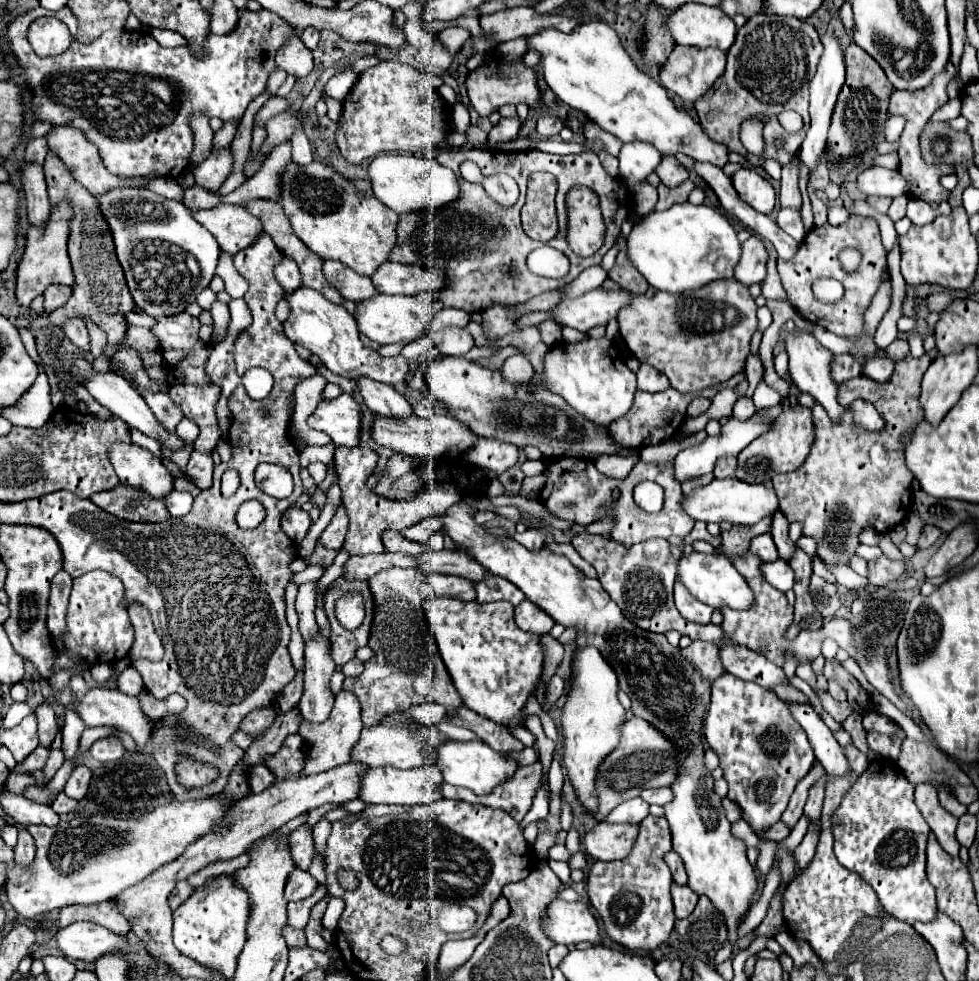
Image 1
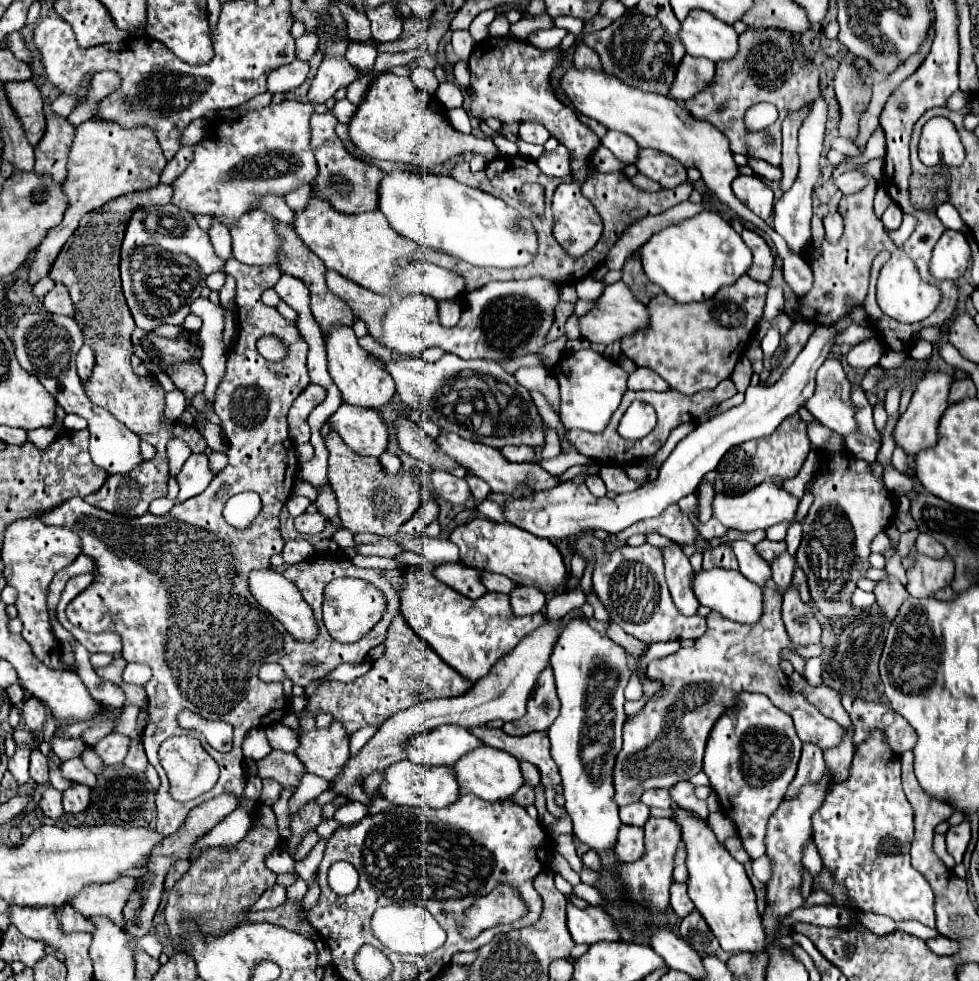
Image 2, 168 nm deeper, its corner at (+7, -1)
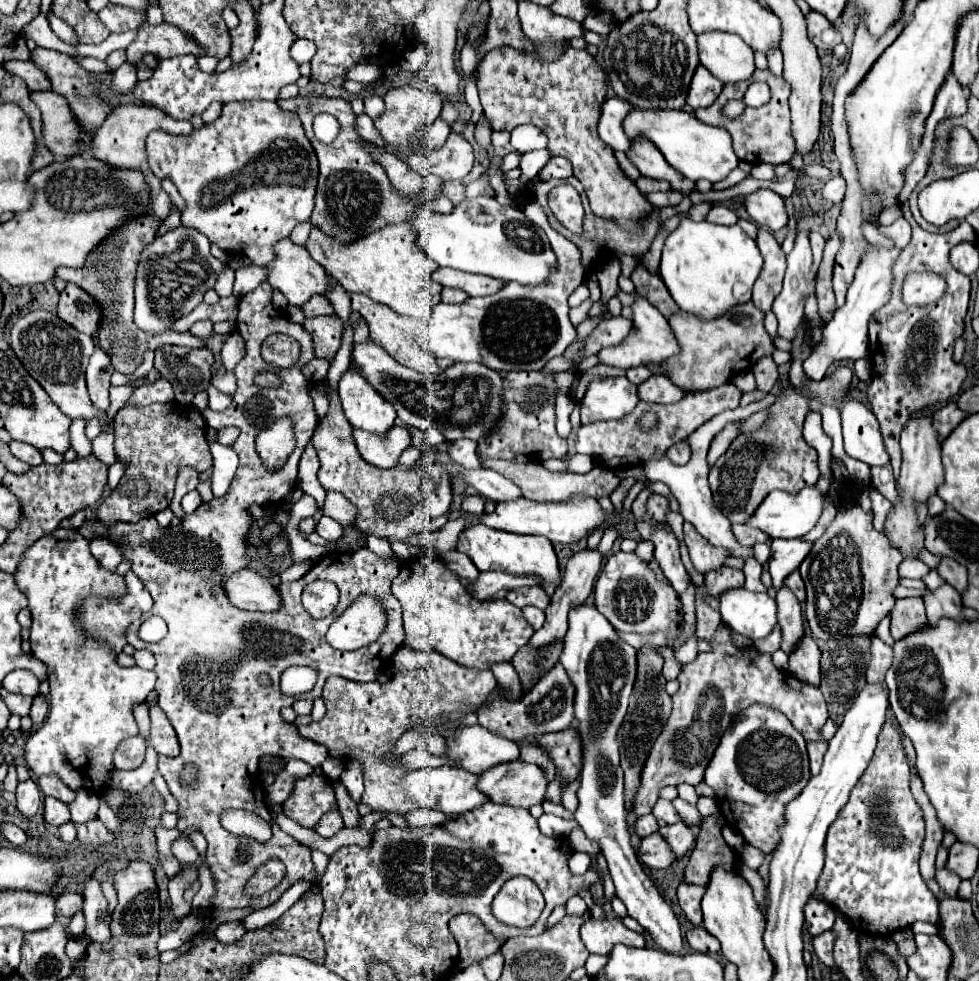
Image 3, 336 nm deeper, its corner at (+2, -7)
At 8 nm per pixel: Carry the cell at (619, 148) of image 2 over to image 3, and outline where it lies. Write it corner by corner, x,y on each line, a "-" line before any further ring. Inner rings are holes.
609,97
603,103
601,117
599,117
599,137
613,149
613,151
627,151
629,149
629,137
623,129
623,119
633,111
633,105
629,101
623,101
619,97

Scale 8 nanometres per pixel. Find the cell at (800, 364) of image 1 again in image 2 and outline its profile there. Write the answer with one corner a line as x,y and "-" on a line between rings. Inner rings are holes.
828,357
816,373
814,395
804,403
806,409
828,429
846,437
856,431
854,409
850,403
850,381
836,357

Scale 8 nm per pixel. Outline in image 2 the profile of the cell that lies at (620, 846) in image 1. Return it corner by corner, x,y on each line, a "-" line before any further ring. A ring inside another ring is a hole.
622,825
612,851
614,851
616,859
620,859
620,861
640,859
640,855
644,855
644,831
642,831
642,827

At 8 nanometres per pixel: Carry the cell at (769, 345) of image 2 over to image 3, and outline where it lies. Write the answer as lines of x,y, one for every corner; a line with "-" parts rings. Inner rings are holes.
801,229
801,231
797,231
793,251
787,255
783,291
777,295
777,299
773,303
773,313
777,315
777,321
779,321
779,335
785,339
795,339
797,331
805,325
805,313
803,313
805,301
815,291
815,277
811,277
811,267
813,267
813,255
811,255
811,245
809,245
809,231

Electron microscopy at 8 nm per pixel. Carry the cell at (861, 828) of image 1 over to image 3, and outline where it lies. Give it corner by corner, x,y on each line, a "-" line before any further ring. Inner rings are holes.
887,721
879,735
875,755
869,761
869,767
853,787
849,801
845,803
845,807
841,809
841,813
827,831
825,867
813,893
815,899
835,905
859,935
889,937
891,933
905,929
915,921
937,923
939,919
939,907
935,905
935,897
919,875
919,855
925,837
925,823
923,823
923,811
919,809
919,805
911,795
909,781
911,781
911,767
901,741
899,723

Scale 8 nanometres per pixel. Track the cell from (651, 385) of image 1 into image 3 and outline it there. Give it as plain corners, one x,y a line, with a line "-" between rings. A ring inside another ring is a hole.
653,375
639,385
639,399
649,403
677,403
687,395
685,389
677,387
665,375

